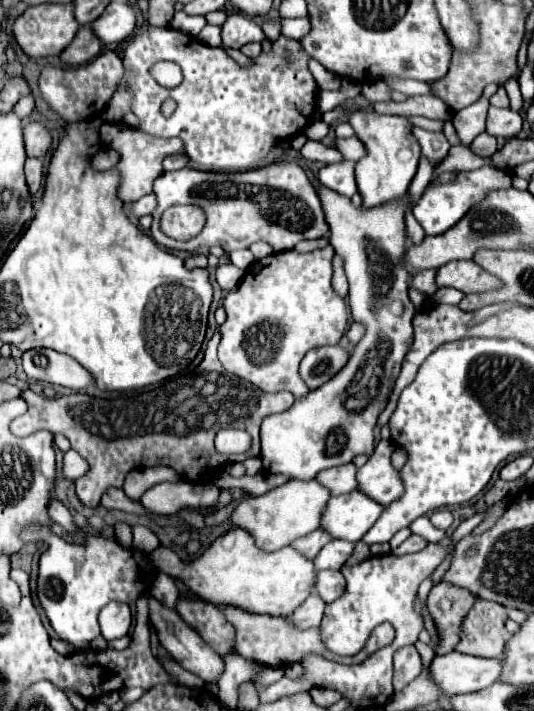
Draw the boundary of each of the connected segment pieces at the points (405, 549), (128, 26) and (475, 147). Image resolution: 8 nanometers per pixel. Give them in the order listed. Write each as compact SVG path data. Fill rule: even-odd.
M411 536L411 538L407 538L399 548L395 548L393 550L393 554L413 554L413 552L419 552L419 550L423 550L427 546L427 542L421 538L421 536Z
M111 2L91 26L97 30L97 38L101 38L103 44L123 42L135 28L135 10L131 4Z
M483 132L469 144L469 148L473 154L487 158L487 156L493 156L497 152L497 140L493 136L489 136L487 132Z

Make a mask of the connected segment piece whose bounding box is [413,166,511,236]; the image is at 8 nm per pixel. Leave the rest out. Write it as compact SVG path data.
M483 166L479 170L461 172L457 176L457 180L451 182L451 184L427 186L427 190L421 196L421 200L413 206L413 216L423 226L423 230L425 230L427 236L443 234L451 226L455 226L473 204L477 204L479 200L483 200L487 192L499 190L499 188L511 188L511 174L505 172L505 170L499 170L499 168L493 168L493 166Z

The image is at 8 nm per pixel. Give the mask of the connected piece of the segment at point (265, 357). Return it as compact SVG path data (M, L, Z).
M327 244L325 248L313 250L313 252L297 252L297 250L275 252L271 256L259 258L257 262L249 266L239 286L231 290L223 300L223 308L227 310L227 320L219 328L221 342L217 348L217 356L229 374L235 374L247 380L259 390L269 394L287 390L295 398L301 398L309 392L309 388L299 376L301 358L311 348L337 344L339 338L345 334L345 328L349 322L345 300L337 296L331 288L333 256L335 256L335 250L331 244Z

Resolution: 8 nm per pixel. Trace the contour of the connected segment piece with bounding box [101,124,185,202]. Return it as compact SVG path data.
M103 124L101 142L123 154L123 160L117 164L117 170L121 174L119 198L123 202L135 202L153 190L153 180L163 172L162 162L165 156L185 153L185 146L177 138L153 138L151 134L129 128L125 124Z

